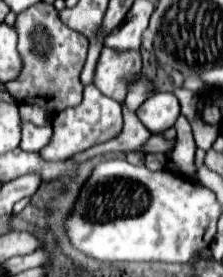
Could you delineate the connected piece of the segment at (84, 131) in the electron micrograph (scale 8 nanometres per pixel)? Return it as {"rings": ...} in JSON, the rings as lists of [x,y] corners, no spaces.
{"rings":[[[89,84],[85,86],[83,102],[79,106],[67,108],[59,112],[57,118],[53,118],[53,138],[51,138],[51,144],[41,150],[41,156],[45,160],[67,160],[79,152],[85,152],[95,144],[103,144],[107,140],[117,138],[121,128],[123,128],[121,104],[115,102],[113,98],[107,98],[93,84]]]}

